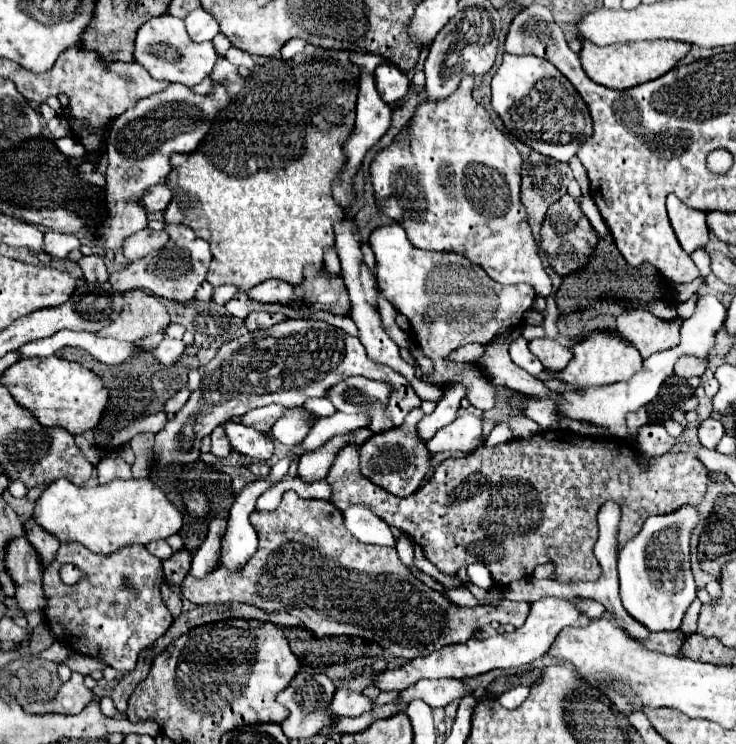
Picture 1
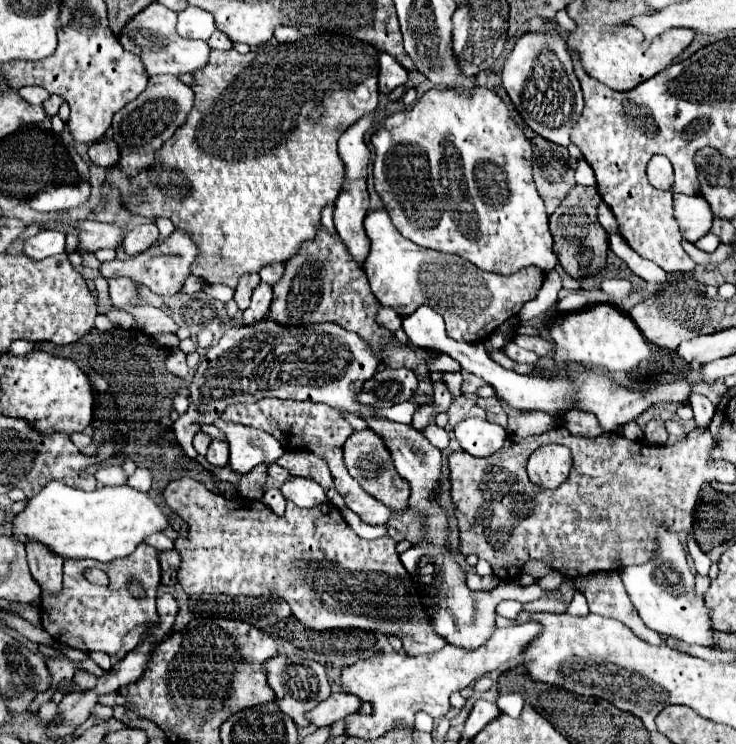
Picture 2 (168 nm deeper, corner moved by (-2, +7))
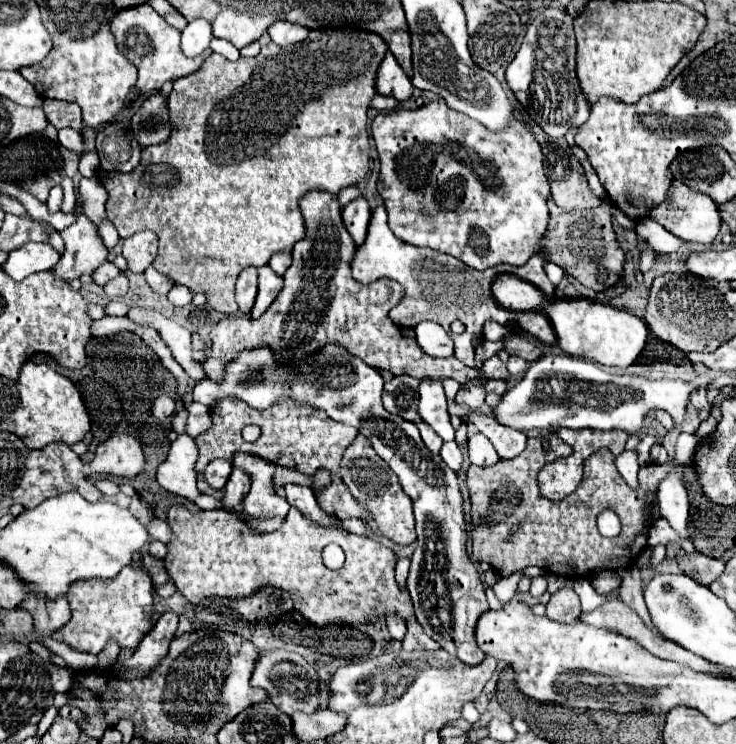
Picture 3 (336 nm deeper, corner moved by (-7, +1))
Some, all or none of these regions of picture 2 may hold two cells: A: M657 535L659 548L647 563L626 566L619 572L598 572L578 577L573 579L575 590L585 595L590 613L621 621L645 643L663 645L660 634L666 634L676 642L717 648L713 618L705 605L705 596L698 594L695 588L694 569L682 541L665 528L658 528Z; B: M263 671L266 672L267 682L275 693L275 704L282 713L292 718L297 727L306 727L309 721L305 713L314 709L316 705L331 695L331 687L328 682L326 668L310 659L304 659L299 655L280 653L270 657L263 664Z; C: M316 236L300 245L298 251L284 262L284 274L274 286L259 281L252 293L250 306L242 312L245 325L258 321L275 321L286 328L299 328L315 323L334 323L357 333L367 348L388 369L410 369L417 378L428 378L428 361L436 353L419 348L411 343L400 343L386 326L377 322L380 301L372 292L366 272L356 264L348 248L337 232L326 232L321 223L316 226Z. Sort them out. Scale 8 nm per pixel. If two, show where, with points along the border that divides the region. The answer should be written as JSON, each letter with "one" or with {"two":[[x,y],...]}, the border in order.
{"A":{"two":[[619,572],[619,577],[623,582],[625,591],[641,620],[659,634]]},"B":"one","C":{"two":[[273,286],[271,302],[264,317],[265,319]]}}

